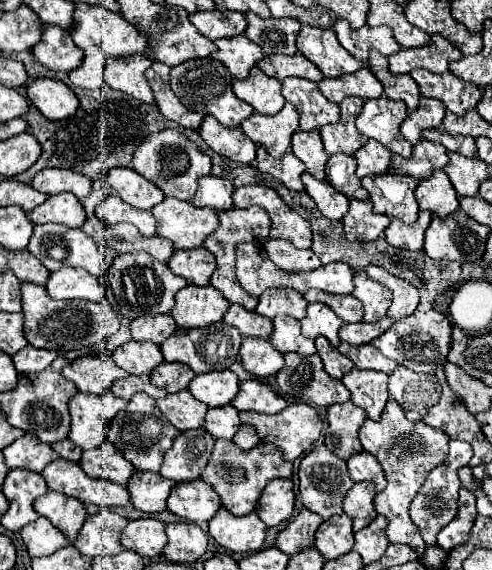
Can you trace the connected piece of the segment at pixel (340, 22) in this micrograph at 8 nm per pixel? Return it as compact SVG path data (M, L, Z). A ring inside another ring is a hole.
M337 19L337 23L333 25L339 43L357 59L367 61L369 51L377 49L381 55L389 57L393 53L397 53L401 49L401 45L395 41L393 31L389 31L389 27L361 27L357 31L353 31L349 27L349 23L345 23L345 19Z

